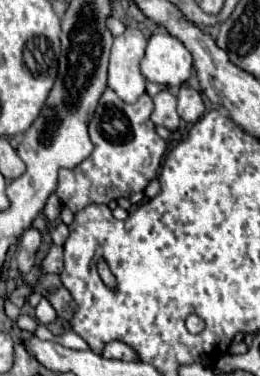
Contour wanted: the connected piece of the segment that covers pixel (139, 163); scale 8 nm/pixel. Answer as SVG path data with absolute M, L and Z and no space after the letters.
M107 89L99 101L95 117L89 123L89 137L95 145L93 153L75 169L59 171L57 197L73 213L81 211L91 203L109 203L113 199L129 197L131 193L143 191L151 179L157 177L157 169L167 149L167 141L155 133L151 121L153 101L145 93L137 103L123 103L115 91Z

